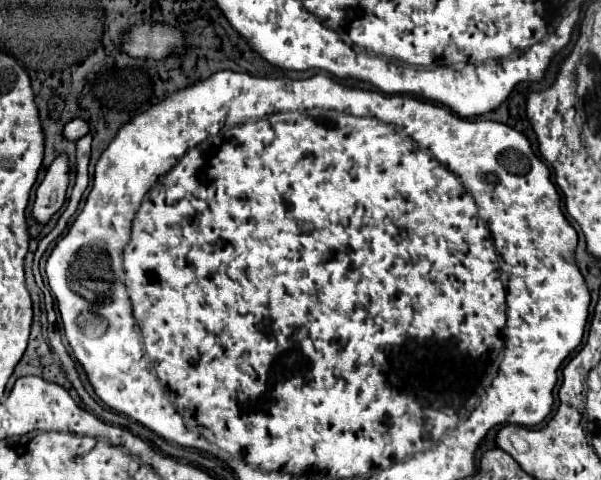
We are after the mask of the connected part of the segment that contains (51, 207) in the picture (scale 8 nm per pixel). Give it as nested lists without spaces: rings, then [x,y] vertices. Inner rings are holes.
[[[65,153],[57,155],[47,167],[45,179],[37,187],[37,197],[33,205],[33,217],[39,223],[47,223],[53,213],[57,213],[65,201],[69,185],[69,157]]]

